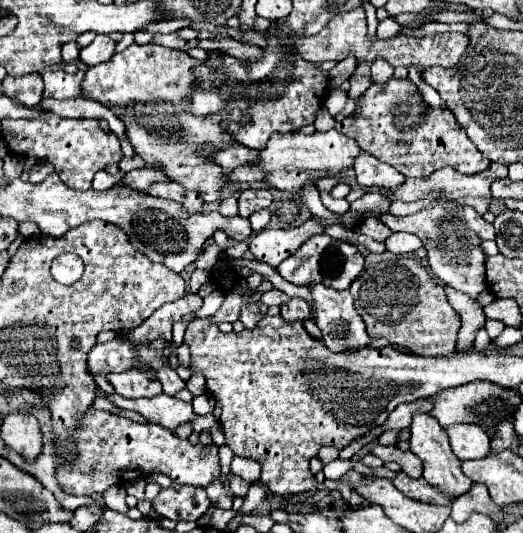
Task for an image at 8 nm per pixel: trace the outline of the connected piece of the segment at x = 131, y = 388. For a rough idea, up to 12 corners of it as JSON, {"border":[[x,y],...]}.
{"border":[[145,368],[109,374],[123,398],[153,398],[161,382]]}

